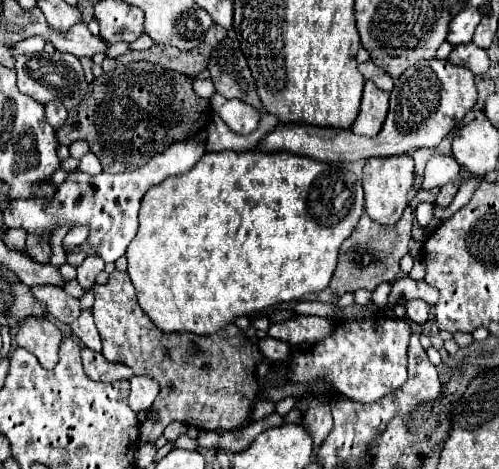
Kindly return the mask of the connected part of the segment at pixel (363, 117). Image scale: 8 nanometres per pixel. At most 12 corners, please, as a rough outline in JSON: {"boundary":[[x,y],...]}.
{"boundary":[[365,81],[361,113],[351,131],[363,137],[383,127],[389,93]]}

